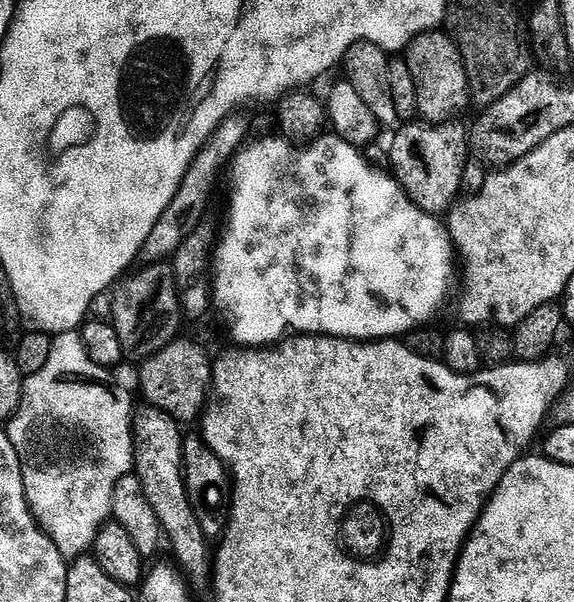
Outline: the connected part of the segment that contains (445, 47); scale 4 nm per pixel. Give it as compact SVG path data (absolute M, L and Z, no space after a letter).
M425 32L415 38L404 52L406 76L415 86L417 115L423 123L440 126L469 107L468 81L461 54L451 38L442 32Z

